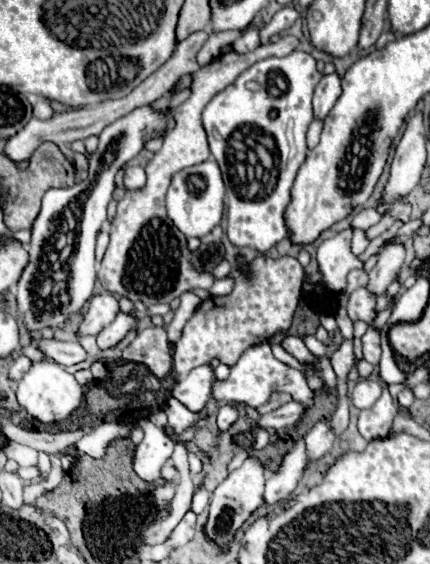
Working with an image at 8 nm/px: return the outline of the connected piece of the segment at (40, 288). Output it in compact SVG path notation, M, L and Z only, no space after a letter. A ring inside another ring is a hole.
M150 106L132 110L100 134L96 152L88 156L90 168L86 180L74 184L72 188L50 188L44 194L40 214L30 228L32 238L28 244L28 264L18 280L16 292L18 312L30 332L40 332L42 328L62 328L70 316L78 314L92 298L96 284L96 234L106 220L106 208L114 192L114 176L126 162L140 154L146 138L164 130L168 120L170 112L154 112ZM64 250L70 250L68 260L62 260Z

